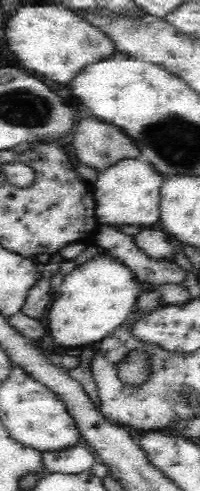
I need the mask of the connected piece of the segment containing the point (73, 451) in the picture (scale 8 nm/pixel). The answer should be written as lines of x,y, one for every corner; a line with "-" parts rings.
78,436
78,440
66,448
42,452
44,464
50,472
78,474
91,470
95,464
94,456
86,446
86,440

